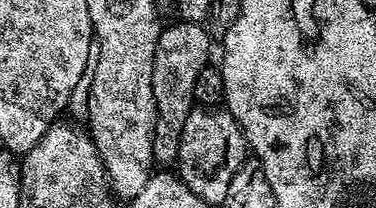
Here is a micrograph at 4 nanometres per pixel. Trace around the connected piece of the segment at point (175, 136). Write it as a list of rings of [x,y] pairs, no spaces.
[[[177,21],[171,27],[163,26],[158,33],[156,57],[154,58],[154,73],[152,87],[158,116],[154,126],[154,161],[155,164],[173,164],[178,158],[178,142],[184,129],[184,121],[188,121],[196,100],[193,90],[196,77],[200,77],[200,69],[210,62],[210,35],[202,23]]]

